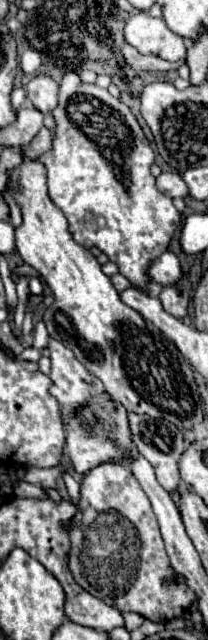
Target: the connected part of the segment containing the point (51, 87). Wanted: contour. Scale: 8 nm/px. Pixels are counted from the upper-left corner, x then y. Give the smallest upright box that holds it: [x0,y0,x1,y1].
[27,74,59,114]

